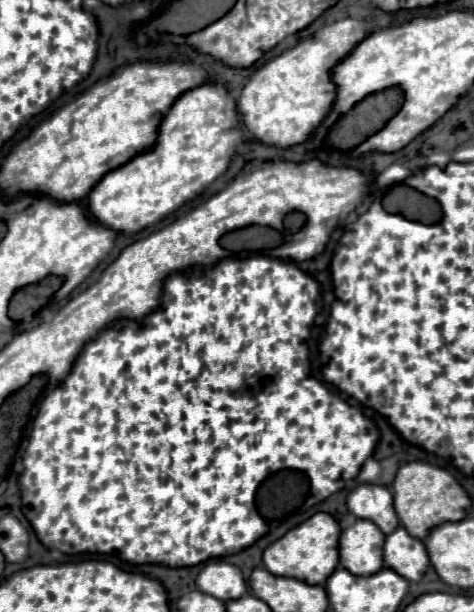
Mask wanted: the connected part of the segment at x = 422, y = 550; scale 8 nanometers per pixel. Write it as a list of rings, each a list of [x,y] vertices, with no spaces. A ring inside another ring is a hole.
[[[398,527],[392,535],[386,537],[384,565],[408,581],[420,581],[430,565],[424,541],[410,537],[404,527]]]

